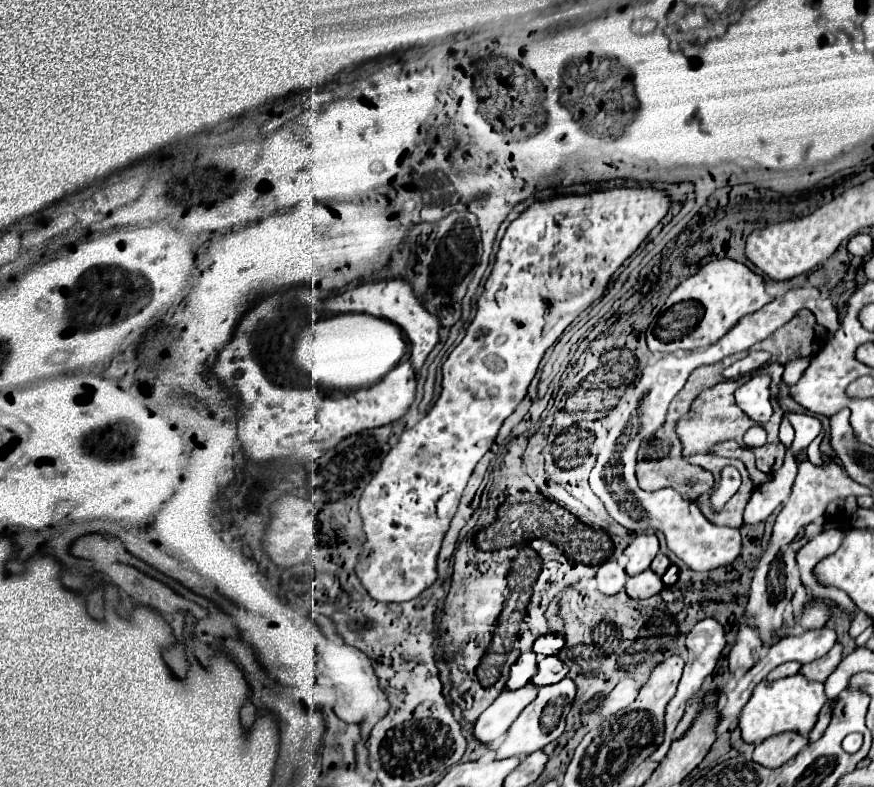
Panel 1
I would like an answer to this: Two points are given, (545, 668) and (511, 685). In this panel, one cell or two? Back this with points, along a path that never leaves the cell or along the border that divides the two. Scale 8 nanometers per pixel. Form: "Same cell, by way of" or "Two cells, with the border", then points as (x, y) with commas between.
Two cells, with the border (529, 684), (530, 679), (535, 675), (537, 656)

